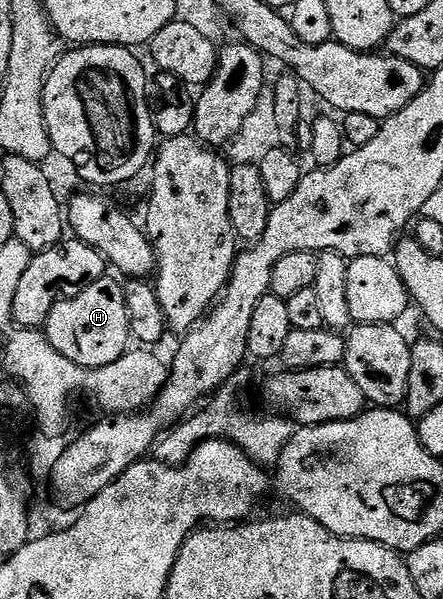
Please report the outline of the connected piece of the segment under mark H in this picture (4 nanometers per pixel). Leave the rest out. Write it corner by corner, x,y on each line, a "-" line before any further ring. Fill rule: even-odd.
104,275
97,279
97,283
85,287
81,295
57,303
47,316
45,332
49,343
53,343
53,347
65,355
65,359
73,359
73,363
86,369
105,367
121,359
128,352
130,345
127,344
133,341
123,285
114,279
114,276

